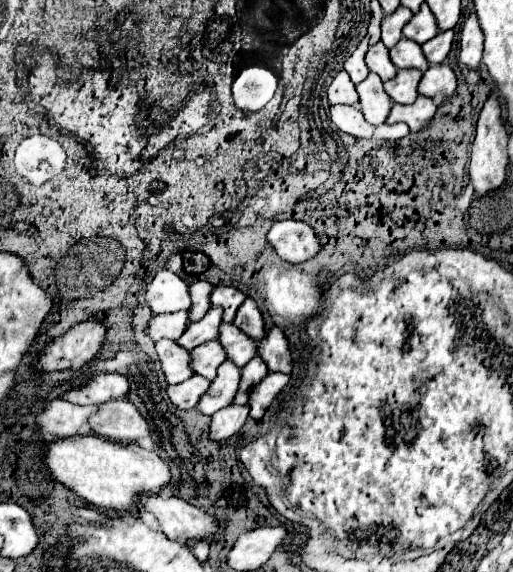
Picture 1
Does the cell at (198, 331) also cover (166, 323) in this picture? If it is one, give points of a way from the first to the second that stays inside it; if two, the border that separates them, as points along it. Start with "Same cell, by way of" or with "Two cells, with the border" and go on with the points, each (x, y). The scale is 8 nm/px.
Two cells, with the border (176, 341), (184, 333), (184, 330), (187, 330), (189, 323)

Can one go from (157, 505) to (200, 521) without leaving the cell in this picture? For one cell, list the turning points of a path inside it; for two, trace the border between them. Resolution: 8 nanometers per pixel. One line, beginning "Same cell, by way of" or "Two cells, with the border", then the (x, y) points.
Same cell, by way of (178, 512)

